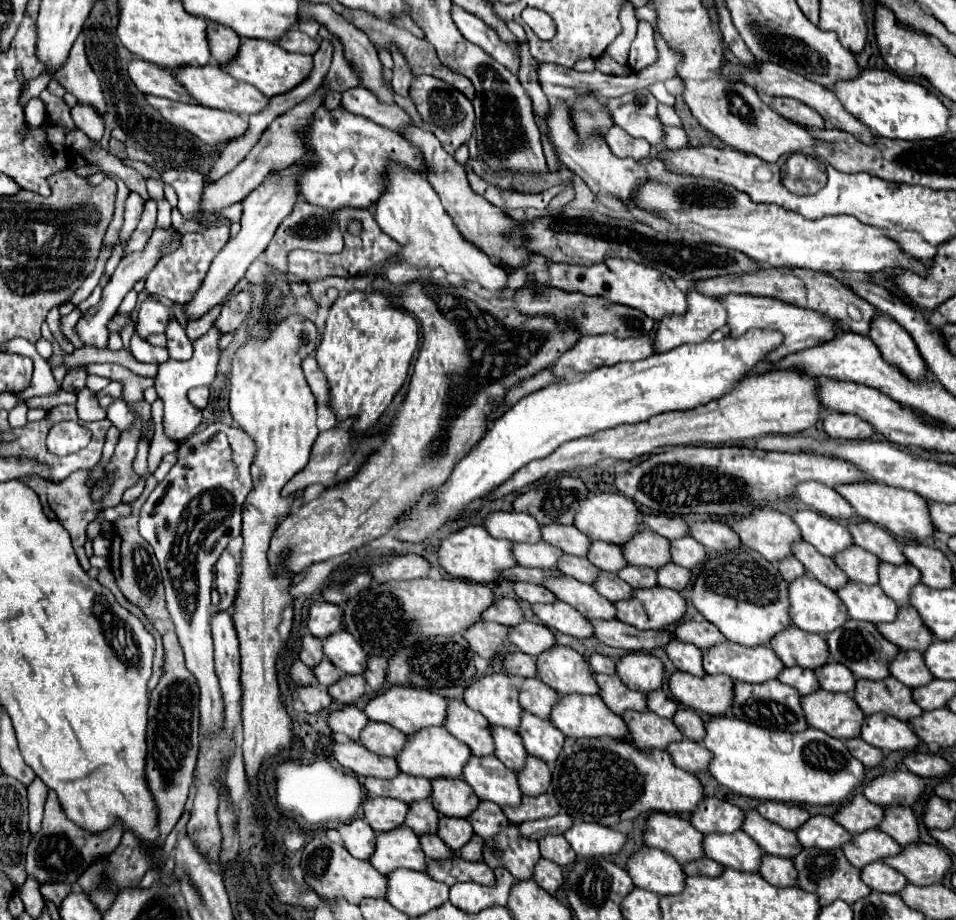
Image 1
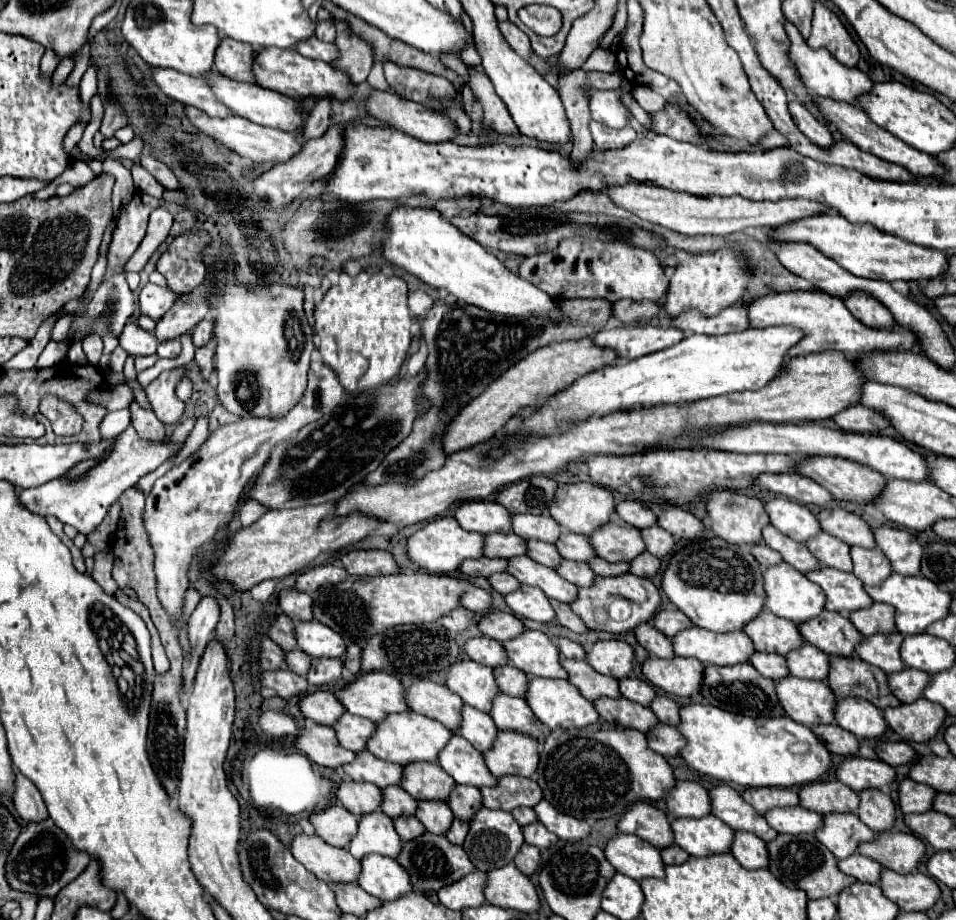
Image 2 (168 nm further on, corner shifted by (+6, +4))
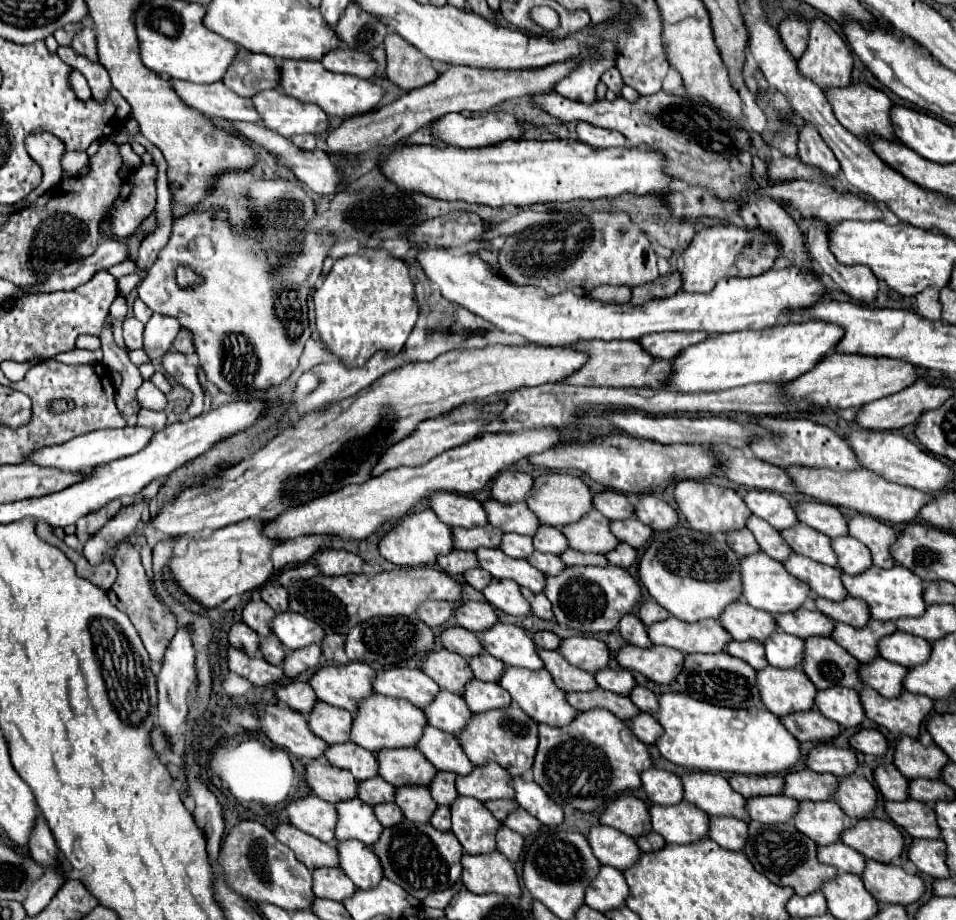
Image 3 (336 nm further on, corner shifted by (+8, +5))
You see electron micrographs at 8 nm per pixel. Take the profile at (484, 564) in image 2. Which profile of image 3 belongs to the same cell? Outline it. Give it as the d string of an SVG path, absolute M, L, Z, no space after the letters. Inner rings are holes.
M456 550L450 552L448 556L440 556L440 568L444 572L448 572L450 576L460 576L466 570L478 568L478 556L474 552L464 552L464 550Z

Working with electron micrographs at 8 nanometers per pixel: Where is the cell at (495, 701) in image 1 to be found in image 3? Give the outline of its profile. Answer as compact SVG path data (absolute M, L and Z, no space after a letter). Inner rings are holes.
M440 650L440 652L430 652L424 658L422 664L424 674L428 674L440 688L454 692L458 696L464 694L466 684L474 678L472 668L468 664L468 660L460 654L448 652L448 650Z

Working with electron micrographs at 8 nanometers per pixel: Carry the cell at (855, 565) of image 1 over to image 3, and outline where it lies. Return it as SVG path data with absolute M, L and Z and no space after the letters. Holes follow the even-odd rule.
M796 524L788 530L782 530L780 534L792 546L796 554L812 558L816 562L824 562L828 566L838 564L836 552L832 548L832 540L826 534L820 534L814 528L804 526L804 524Z

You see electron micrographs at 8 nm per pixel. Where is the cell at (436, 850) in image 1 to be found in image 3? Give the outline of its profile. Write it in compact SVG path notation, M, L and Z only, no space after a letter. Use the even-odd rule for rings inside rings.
M378 804L376 808L374 808L374 814L376 814L376 818L380 820L380 824L384 826L384 828L392 828L392 826L396 826L396 824L400 824L402 820L404 820L404 814L400 812L400 808L396 806L396 804Z

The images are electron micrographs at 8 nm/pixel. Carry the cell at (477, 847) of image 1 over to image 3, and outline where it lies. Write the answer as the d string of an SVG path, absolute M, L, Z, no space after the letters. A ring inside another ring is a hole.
M438 806L438 808L436 808L436 812L432 814L430 824L432 824L432 826L436 826L440 832L450 832L450 830L452 830L452 822L450 822L450 808Z

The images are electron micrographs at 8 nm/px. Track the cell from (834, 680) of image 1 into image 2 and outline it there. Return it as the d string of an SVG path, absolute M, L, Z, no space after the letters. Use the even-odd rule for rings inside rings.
M804 641L798 649L784 655L786 665L790 669L790 675L800 679L814 679L814 681L826 681L828 675L828 655L814 649L808 641Z

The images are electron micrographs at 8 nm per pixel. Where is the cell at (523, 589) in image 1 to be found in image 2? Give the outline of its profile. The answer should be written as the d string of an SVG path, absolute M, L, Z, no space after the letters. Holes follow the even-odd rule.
M494 573L494 575L488 577L488 583L498 593L512 593L514 589L520 587L520 583L512 575L508 575L508 573Z

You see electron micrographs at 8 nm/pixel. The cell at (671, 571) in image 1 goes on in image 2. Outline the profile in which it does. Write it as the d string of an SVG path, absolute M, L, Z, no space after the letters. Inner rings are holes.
M648 551L640 553L638 557L634 557L634 561L630 561L630 573L634 573L636 577L654 577L658 569L660 569L660 559Z

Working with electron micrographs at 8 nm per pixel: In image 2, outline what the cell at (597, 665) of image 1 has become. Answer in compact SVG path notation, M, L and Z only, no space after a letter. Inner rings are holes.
M558 637L558 639L556 639L556 645L558 645L560 655L564 655L564 657L570 657L570 659L584 659L584 655L586 655L580 643L574 643L574 641L566 639L566 637Z

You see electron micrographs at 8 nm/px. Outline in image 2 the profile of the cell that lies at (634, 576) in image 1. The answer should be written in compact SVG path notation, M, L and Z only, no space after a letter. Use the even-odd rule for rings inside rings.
M596 557L594 561L588 561L588 565L594 569L596 575L602 575L602 577L614 577L628 571L628 563L608 563L608 561L602 561L600 557Z

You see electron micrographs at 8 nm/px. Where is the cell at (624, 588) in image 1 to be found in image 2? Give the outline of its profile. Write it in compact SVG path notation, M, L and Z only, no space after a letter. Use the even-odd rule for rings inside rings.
M562 559L562 565L558 565L556 573L578 587L590 587L594 581L594 571L588 567L588 563Z

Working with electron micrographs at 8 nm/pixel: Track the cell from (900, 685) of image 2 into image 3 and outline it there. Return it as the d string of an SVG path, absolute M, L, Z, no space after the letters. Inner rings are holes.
M884 658L862 664L860 676L862 680L880 692L884 698L896 698L904 692L904 678L908 674L908 668L900 664L892 664Z

